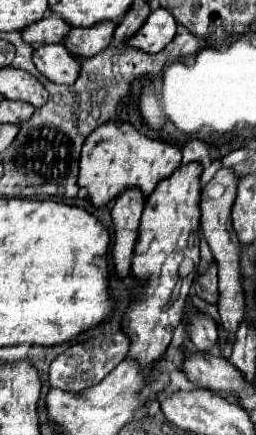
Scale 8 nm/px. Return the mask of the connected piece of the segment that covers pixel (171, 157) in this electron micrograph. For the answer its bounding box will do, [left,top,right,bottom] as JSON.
[78,121,182,207]

